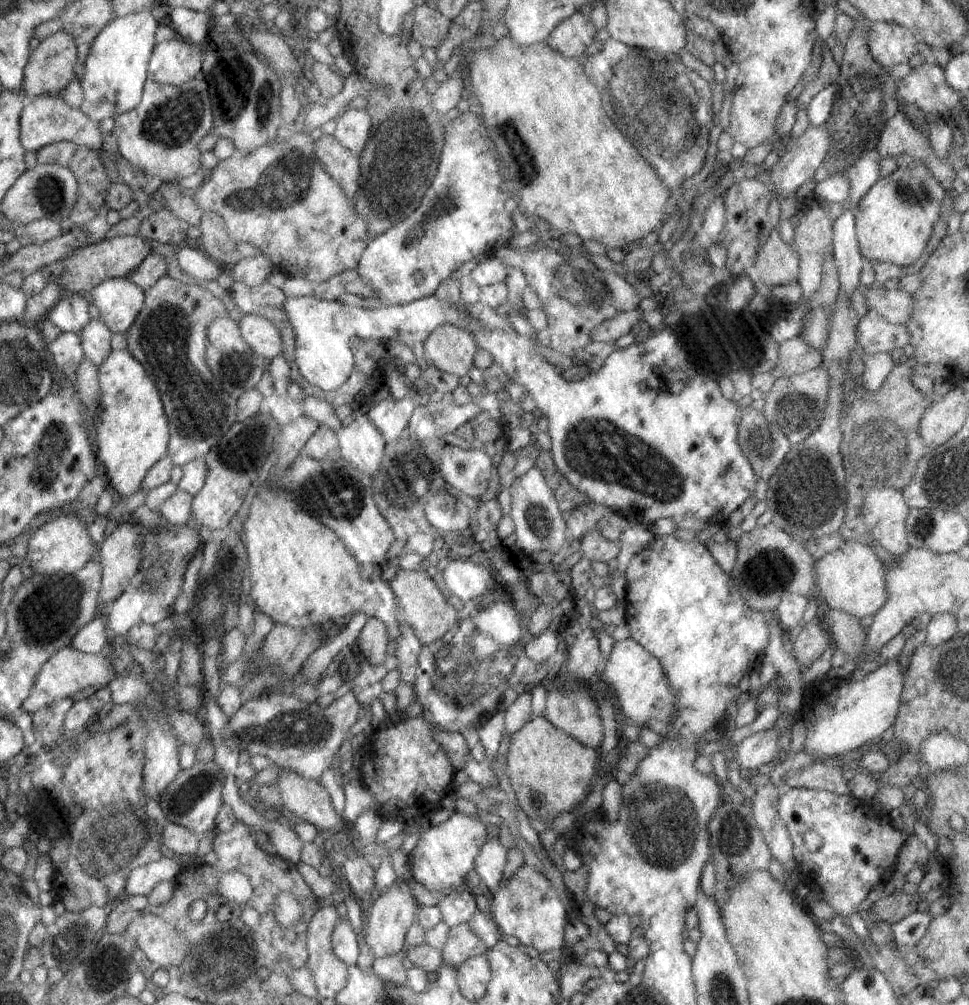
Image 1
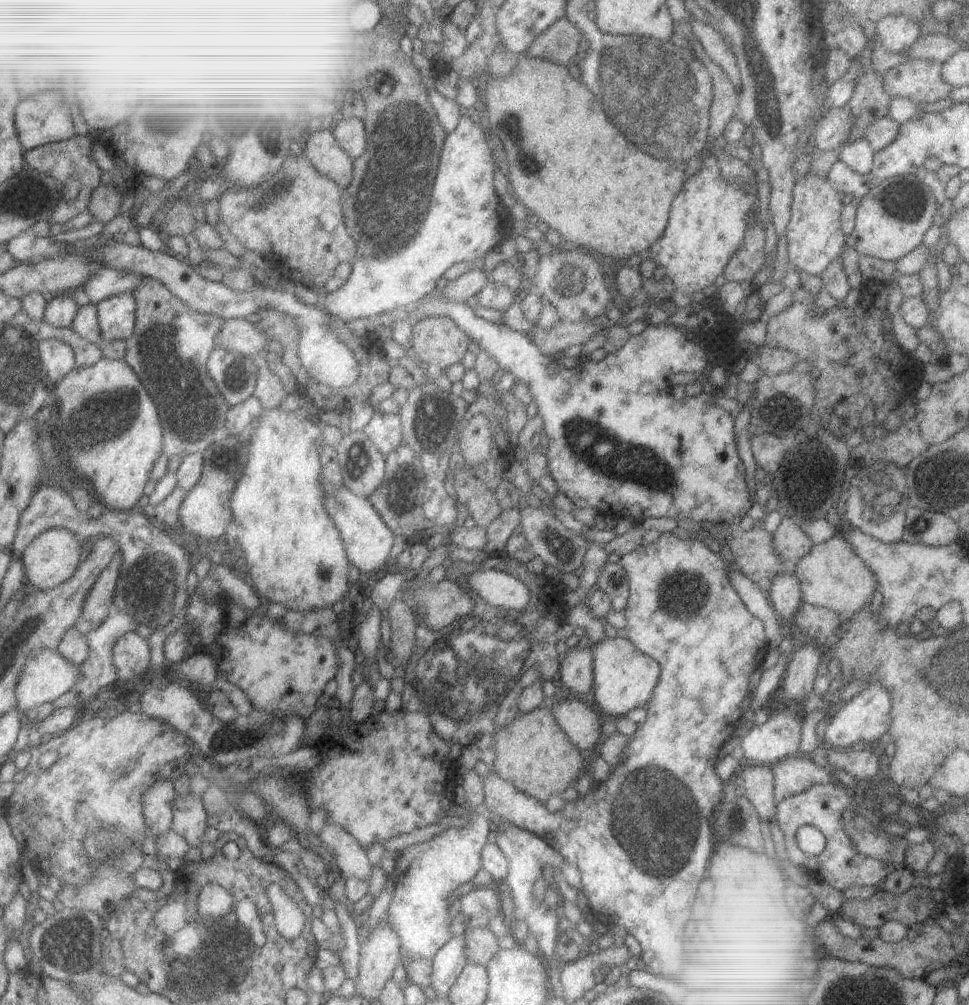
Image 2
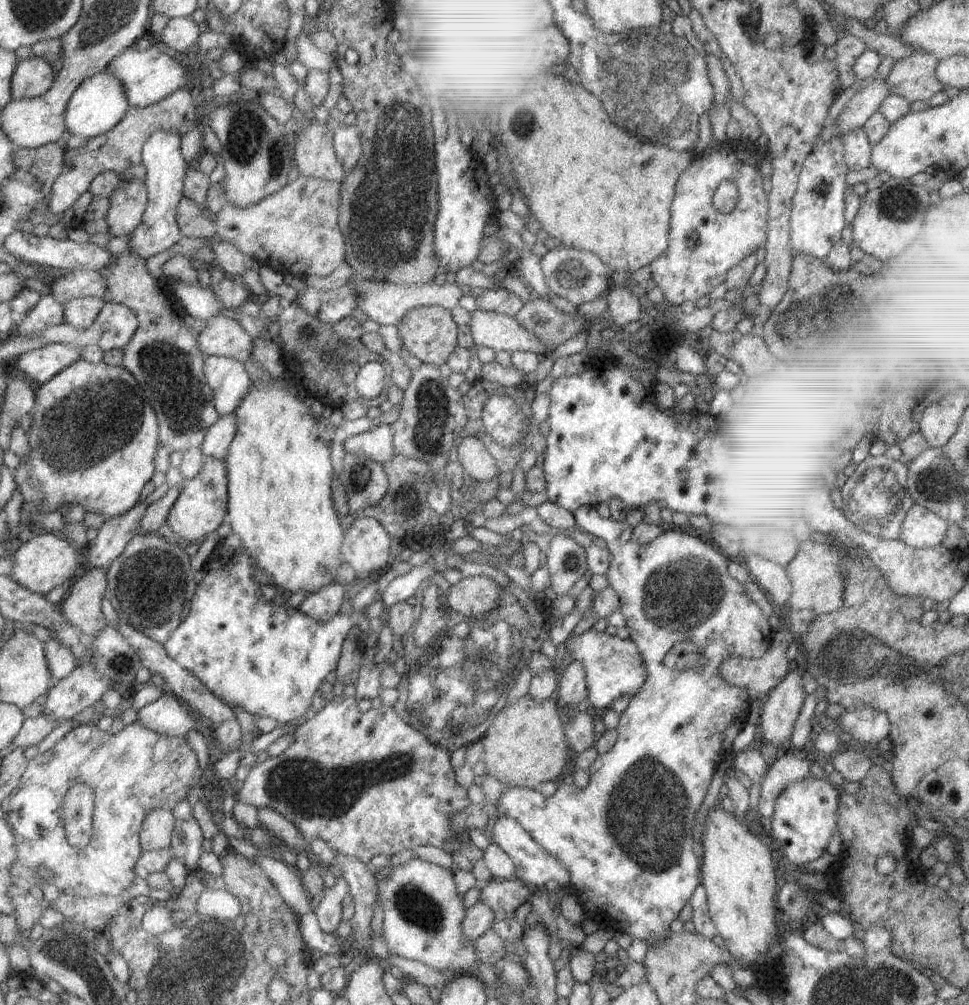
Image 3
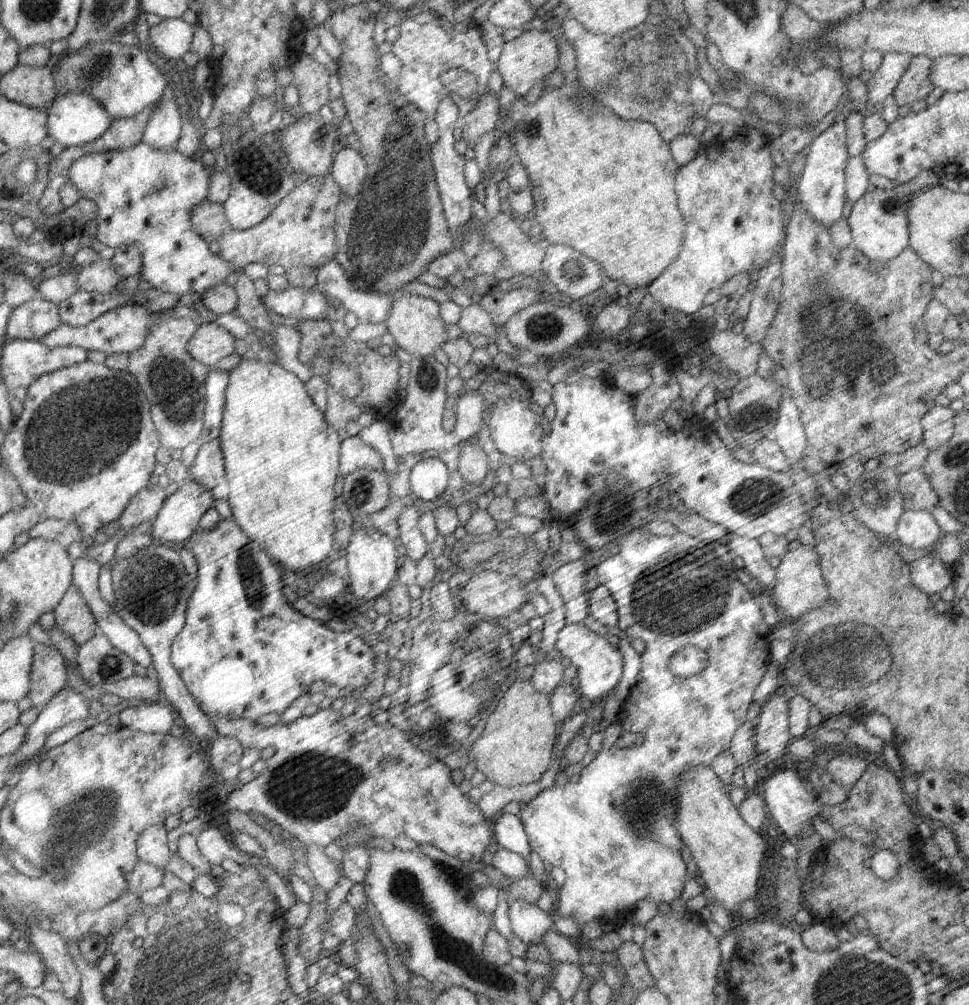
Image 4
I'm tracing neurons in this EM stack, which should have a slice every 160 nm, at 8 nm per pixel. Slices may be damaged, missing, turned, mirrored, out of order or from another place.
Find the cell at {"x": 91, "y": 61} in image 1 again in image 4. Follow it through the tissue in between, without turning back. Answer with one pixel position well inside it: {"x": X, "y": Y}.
{"x": 74, "y": 120}

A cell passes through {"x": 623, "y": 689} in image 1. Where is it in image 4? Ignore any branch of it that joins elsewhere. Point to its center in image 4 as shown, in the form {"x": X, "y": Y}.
{"x": 599, "y": 667}

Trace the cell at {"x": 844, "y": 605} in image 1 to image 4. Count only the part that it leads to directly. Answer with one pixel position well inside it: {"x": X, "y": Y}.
{"x": 800, "y": 588}

